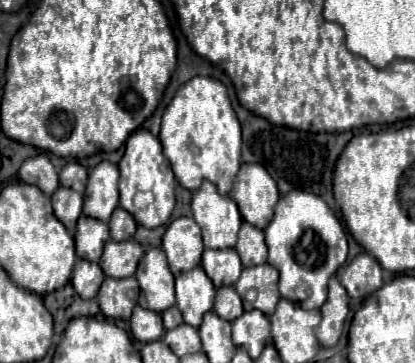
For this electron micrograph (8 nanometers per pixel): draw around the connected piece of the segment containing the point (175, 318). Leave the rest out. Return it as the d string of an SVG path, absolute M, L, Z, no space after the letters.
M177 306L167 308L167 310L161 314L161 318L163 318L163 326L165 326L165 330L175 328L177 324L183 324L183 316L181 316L181 312L177 310Z

